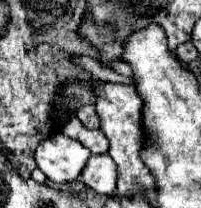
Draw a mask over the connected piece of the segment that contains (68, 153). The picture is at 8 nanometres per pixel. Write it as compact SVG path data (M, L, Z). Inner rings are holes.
M53 133L37 145L35 163L51 181L71 183L79 179L89 155L91 151L79 141L63 133Z

